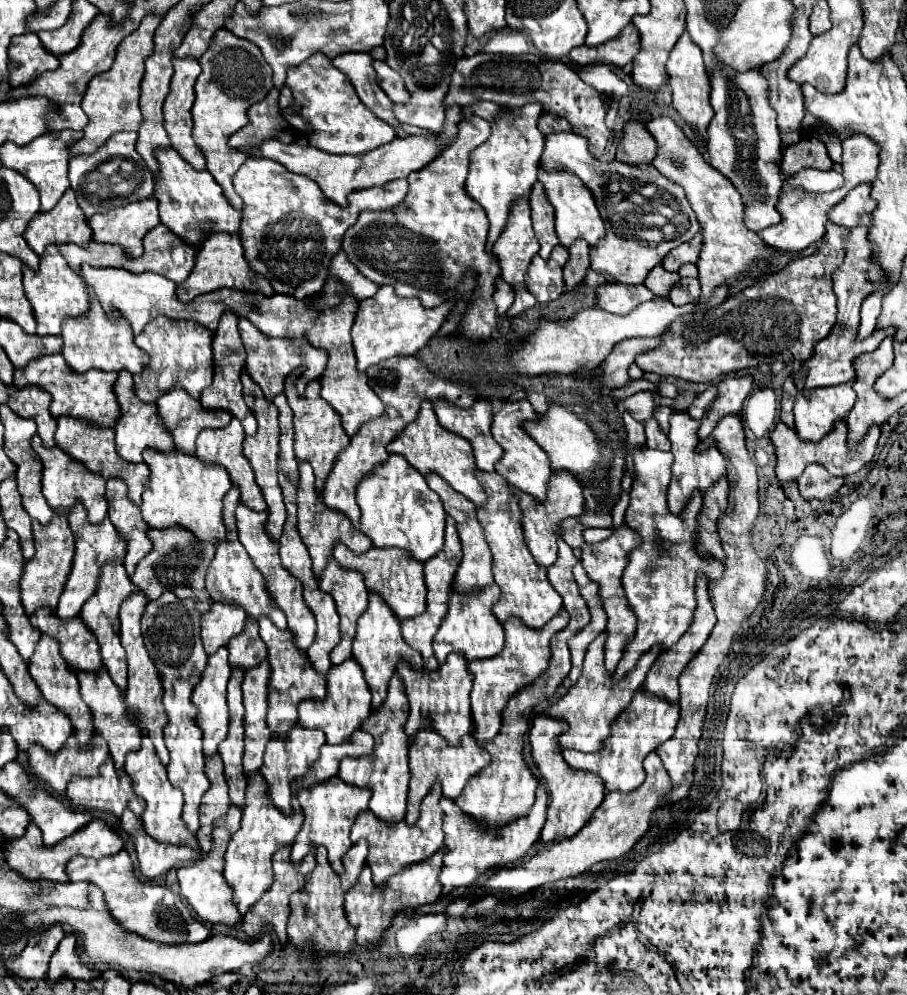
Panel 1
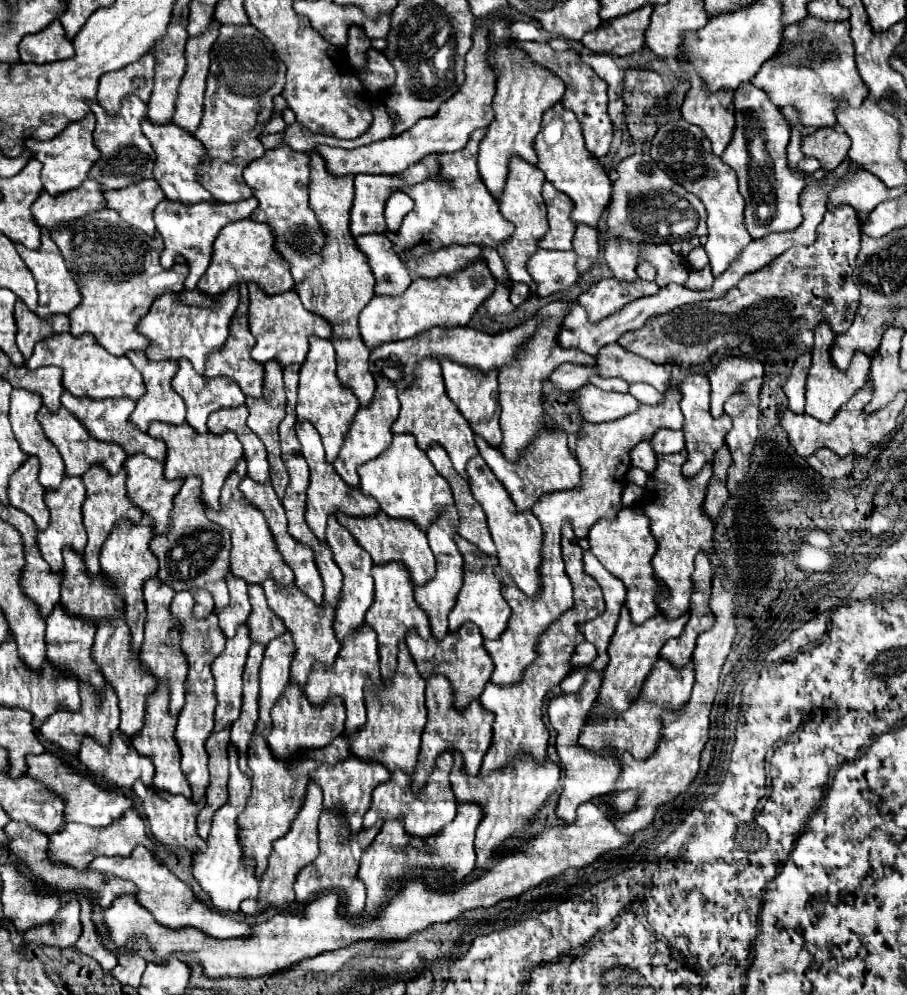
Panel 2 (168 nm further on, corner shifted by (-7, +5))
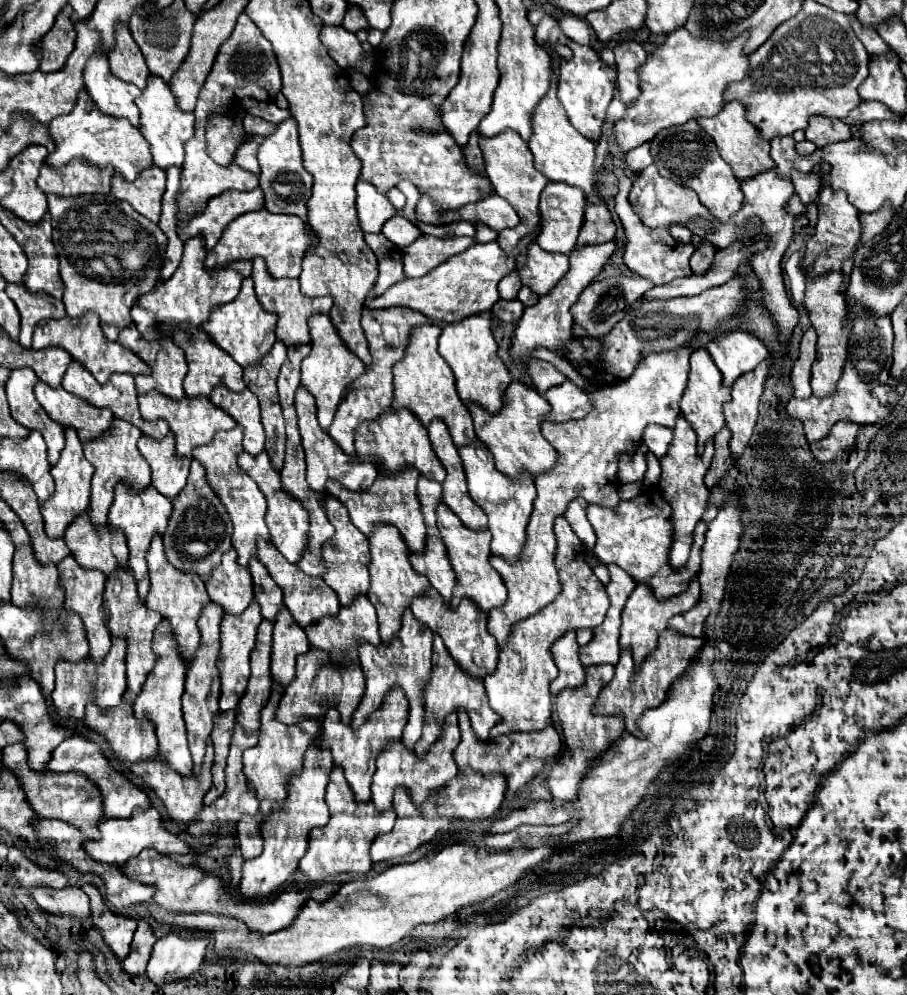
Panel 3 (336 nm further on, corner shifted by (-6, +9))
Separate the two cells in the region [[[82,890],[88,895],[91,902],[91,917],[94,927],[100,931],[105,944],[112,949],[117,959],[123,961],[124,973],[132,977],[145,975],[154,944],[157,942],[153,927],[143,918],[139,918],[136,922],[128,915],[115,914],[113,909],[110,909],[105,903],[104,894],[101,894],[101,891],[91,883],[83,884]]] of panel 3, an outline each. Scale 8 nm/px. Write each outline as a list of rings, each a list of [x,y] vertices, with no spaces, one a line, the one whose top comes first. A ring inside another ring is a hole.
[[[85,883],[82,890],[91,902],[91,917],[94,927],[100,931],[105,944],[119,961],[124,961],[131,950],[131,942],[137,929],[137,922],[128,915],[115,914],[105,903],[104,894],[91,883]]]
[[[145,919],[137,920],[137,929],[131,942],[131,950],[123,961],[123,971],[127,975],[132,977],[145,975],[154,944],[157,942],[152,929],[153,927]]]

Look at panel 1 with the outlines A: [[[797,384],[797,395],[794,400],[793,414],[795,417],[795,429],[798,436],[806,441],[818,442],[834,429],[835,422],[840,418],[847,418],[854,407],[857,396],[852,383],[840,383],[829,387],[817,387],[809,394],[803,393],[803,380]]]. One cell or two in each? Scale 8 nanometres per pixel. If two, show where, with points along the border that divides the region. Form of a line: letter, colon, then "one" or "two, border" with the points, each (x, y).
A: one

